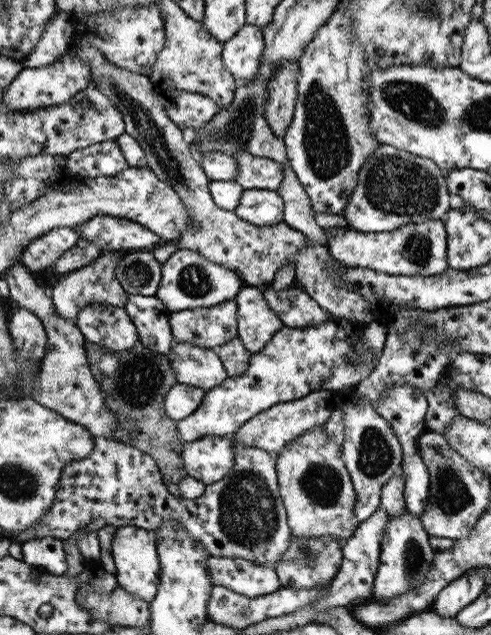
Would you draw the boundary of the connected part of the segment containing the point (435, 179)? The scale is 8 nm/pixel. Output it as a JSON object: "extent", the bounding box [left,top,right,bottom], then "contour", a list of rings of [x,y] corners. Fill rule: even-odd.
{"extent":[342,144,451,233],"contour":[[[381,144],[360,169],[358,185],[342,217],[361,233],[392,232],[412,223],[444,220],[451,209],[445,176],[434,161]]]}

